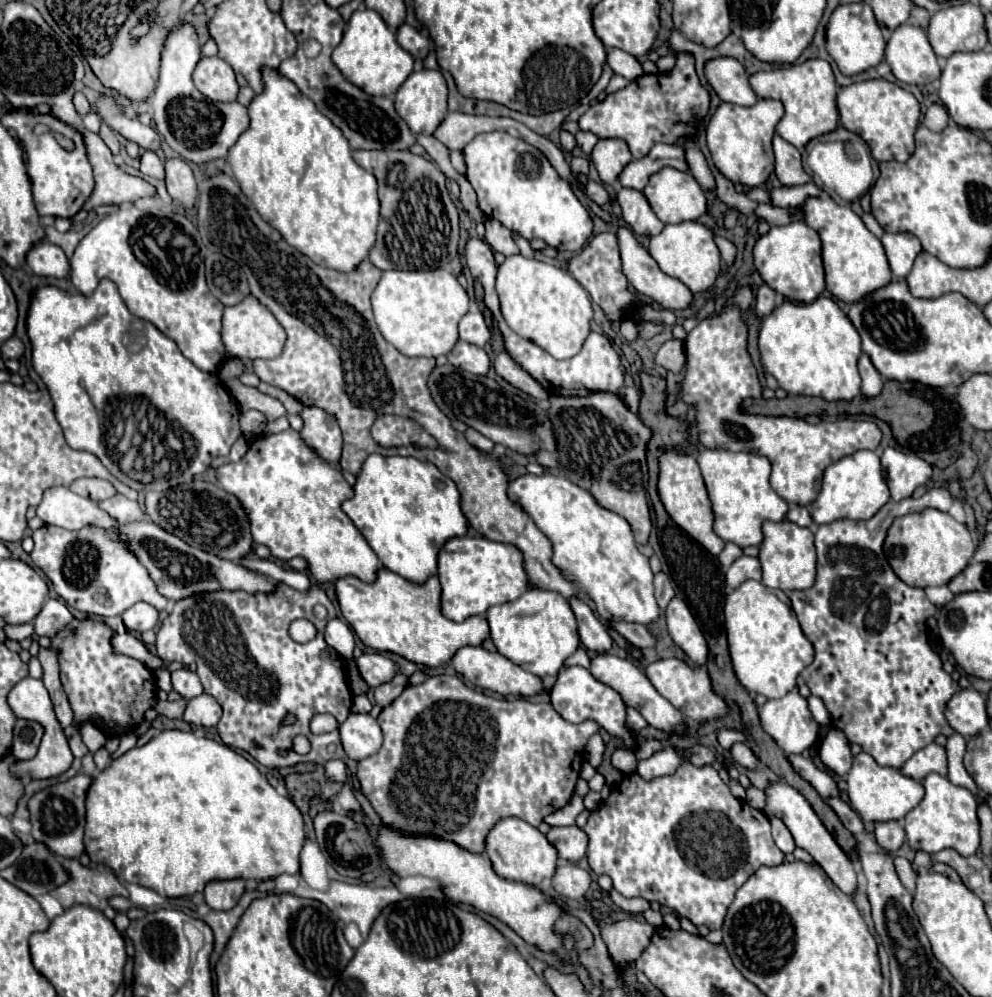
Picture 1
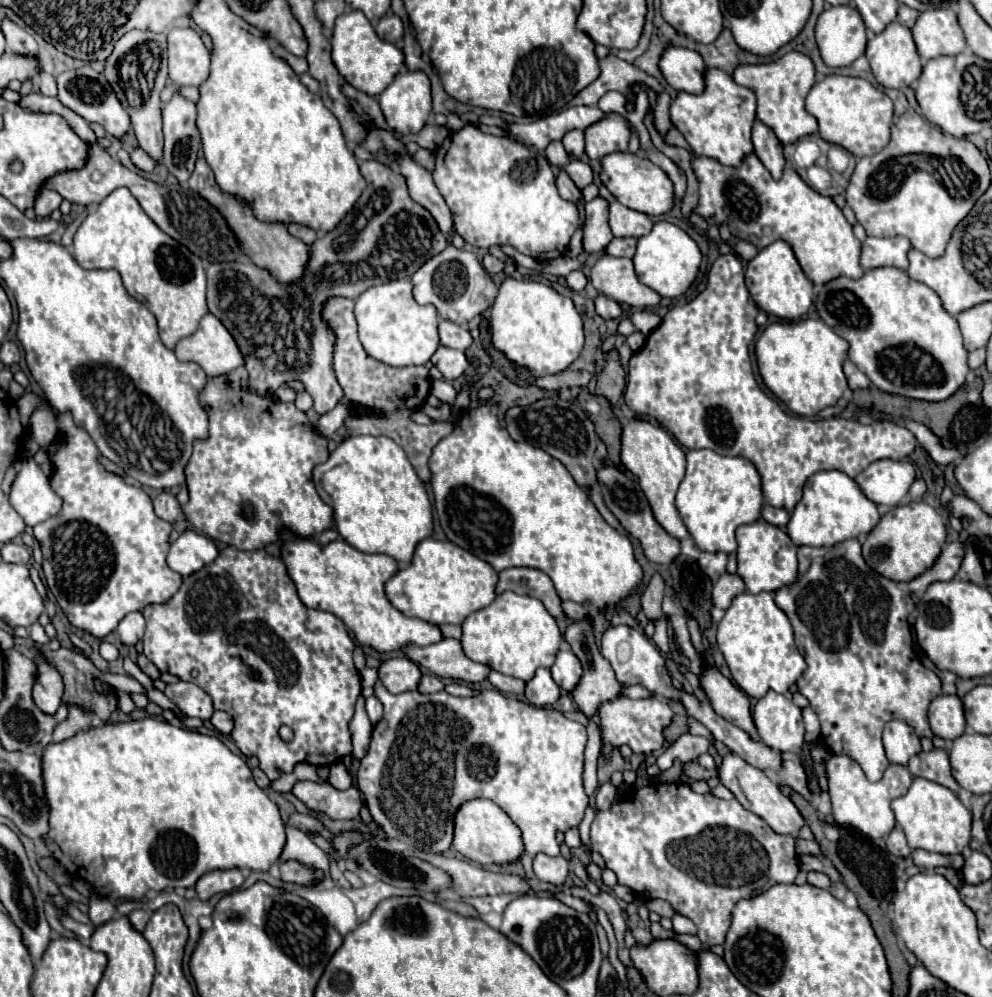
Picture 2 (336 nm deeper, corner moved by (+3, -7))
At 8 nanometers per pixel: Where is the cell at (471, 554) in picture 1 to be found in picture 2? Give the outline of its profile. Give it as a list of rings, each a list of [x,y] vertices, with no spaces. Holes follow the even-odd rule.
[[[424,538],[418,542],[410,566],[398,570],[384,584],[384,592],[390,604],[404,616],[414,616],[430,624],[462,624],[470,612],[486,608],[494,600],[494,580],[498,580],[498,574],[484,560],[478,560],[450,540]]]

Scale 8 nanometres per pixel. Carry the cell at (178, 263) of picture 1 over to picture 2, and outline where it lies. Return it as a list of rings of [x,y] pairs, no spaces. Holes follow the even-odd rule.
[[[128,188],[114,190],[108,198],[104,198],[94,212],[86,216],[74,234],[74,258],[82,268],[114,268],[120,272],[122,282],[130,296],[142,302],[158,320],[160,340],[166,348],[174,348],[174,344],[196,332],[200,318],[208,312],[206,306],[206,276],[204,266],[198,256],[194,256],[188,248],[182,248],[176,240],[166,236],[140,208],[138,200],[132,196]]]

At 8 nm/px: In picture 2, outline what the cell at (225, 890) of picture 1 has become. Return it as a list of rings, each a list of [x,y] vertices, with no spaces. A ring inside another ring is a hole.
[[[230,868],[230,870],[212,870],[204,876],[200,876],[200,880],[196,882],[196,894],[200,900],[208,900],[214,894],[220,892],[232,892],[236,888],[240,888],[244,882],[244,876],[238,868]]]

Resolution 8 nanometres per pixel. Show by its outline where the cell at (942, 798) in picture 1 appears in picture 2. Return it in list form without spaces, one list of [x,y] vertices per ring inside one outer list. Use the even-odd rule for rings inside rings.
[[[914,778],[910,790],[904,796],[892,800],[892,810],[896,814],[896,822],[906,832],[912,850],[922,848],[938,854],[960,854],[970,842],[972,814],[958,800],[958,796],[942,784],[930,782],[926,778]]]

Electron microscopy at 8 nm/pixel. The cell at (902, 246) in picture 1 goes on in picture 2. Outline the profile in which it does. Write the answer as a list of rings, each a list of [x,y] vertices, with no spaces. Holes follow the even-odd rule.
[[[904,236],[894,238],[866,238],[862,242],[860,252],[860,266],[864,270],[878,268],[878,266],[894,266],[900,270],[908,268],[908,254],[910,240]]]

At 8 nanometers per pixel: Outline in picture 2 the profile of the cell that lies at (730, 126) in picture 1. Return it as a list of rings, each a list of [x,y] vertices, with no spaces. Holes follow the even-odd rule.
[[[706,68],[702,94],[678,92],[670,104],[670,118],[684,134],[694,154],[714,158],[726,166],[738,166],[742,156],[752,152],[750,130],[756,120],[756,96],[752,90],[738,86],[730,74],[718,68]]]

